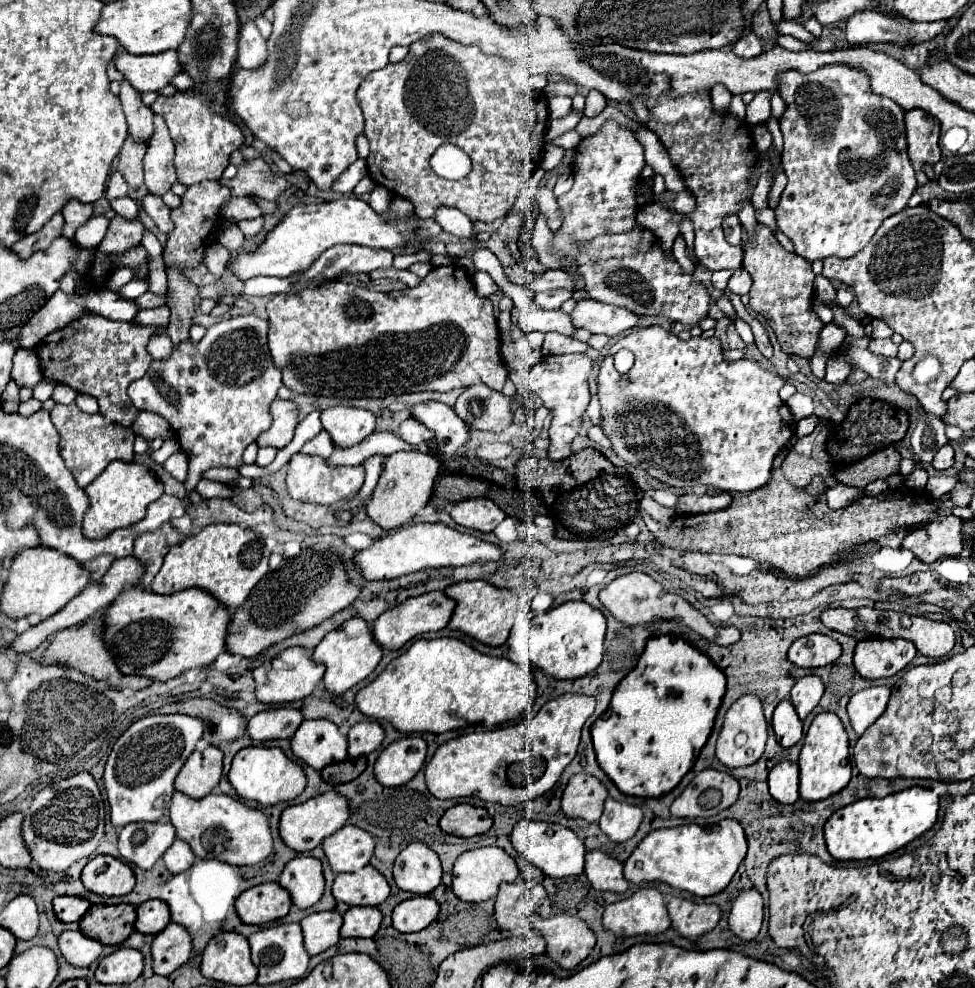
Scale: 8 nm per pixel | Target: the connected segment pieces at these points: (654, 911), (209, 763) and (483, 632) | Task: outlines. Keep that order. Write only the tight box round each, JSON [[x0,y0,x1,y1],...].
[[603,888,671,936],[175,746,223,798],[445,580,521,646]]

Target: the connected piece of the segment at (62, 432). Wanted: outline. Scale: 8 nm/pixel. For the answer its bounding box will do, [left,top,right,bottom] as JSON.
[51,404,133,488]

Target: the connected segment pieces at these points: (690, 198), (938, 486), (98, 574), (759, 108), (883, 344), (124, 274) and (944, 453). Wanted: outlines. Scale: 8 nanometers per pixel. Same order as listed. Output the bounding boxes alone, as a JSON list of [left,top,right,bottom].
[[672,190,695,214],[925,475,957,498],[81,554,115,582],[747,92,771,126],[869,338,897,358],[107,268,135,290],[933,444,955,470]]

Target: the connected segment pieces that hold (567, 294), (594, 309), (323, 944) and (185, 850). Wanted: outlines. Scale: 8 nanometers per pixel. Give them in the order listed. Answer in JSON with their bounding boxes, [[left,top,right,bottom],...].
[[535,288,573,310],[569,298,639,336],[301,912,343,956],[163,838,195,872]]

